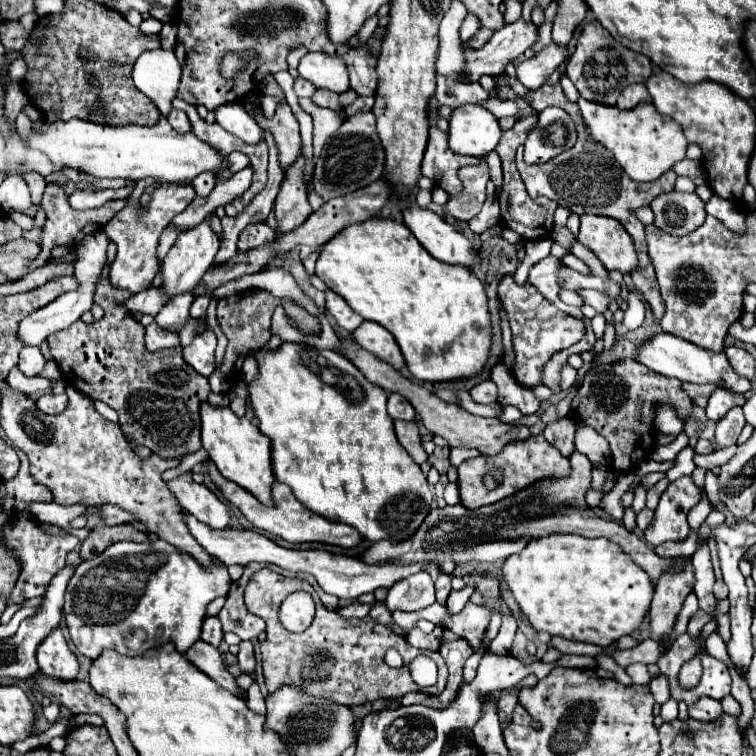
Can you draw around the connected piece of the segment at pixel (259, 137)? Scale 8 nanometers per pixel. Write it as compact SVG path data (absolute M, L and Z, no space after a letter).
M239 101L217 107L215 119L225 131L241 137L249 145L257 145L259 141L263 141L263 129L255 123L255 119L245 111Z

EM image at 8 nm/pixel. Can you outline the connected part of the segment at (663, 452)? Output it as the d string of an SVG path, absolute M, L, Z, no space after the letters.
M680 433L676 439L665 446L657 446L654 448L651 458L656 462L673 461L677 454L689 445L689 437L685 433Z

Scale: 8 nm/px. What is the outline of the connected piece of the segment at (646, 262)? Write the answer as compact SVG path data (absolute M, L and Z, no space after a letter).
M559 83L541 85L537 91L531 91L527 95L527 101L533 105L535 111L543 111L547 107L547 103L565 109L571 115L571 119L577 127L577 133L579 133L577 143L571 149L567 149L565 153L561 153L559 157L555 157L547 163L539 163L539 165L527 165L523 161L523 147L519 147L519 151L517 151L517 169L521 173L521 179L525 181L525 187L527 187L529 195L531 197L545 195L545 197L557 201L561 207L567 207L567 209L571 209L579 215L581 213L593 213L593 215L607 215L607 217L613 217L613 219L621 221L621 225L631 235L631 239L635 243L635 249L637 249L637 257L639 257L639 267L635 269L635 273L631 273L635 289L639 291L643 301L649 305L655 321L661 321L661 317L663 317L663 299L659 297L659 283L655 281L655 269L651 269L651 259L647 257L645 225L641 221L637 221L635 211L639 207L647 207L657 195L673 191L677 173L673 169L669 169L667 173L663 173L659 179L655 179L651 183L637 183L631 177L627 177L627 173L615 161L613 153L607 151L603 145L595 143L589 137L589 129L583 123L583 117L579 113L579 105L565 99Z

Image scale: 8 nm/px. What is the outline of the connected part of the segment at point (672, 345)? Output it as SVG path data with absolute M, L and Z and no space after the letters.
M659 333L659 335L653 335L649 339L645 339L639 347L637 347L637 361L641 365L645 365L647 369L653 369L655 373L661 373L661 375L667 375L667 377L675 377L679 381L687 381L687 383L715 383L719 385L721 381L727 383L727 387L735 393L745 393L751 389L751 383L749 379L737 375L729 361L725 359L725 355L721 353L711 353L707 349L701 349L689 341L683 341L679 337L673 337L673 335L667 335L667 333Z

